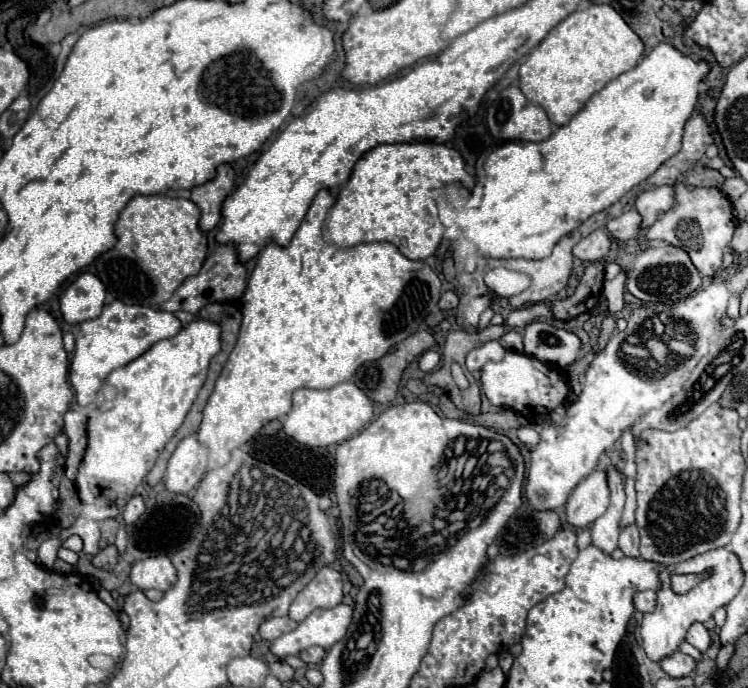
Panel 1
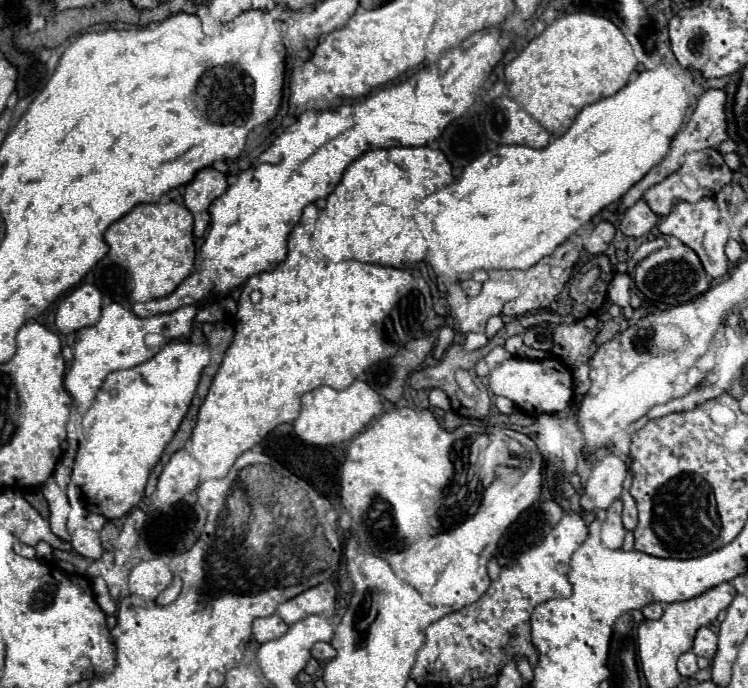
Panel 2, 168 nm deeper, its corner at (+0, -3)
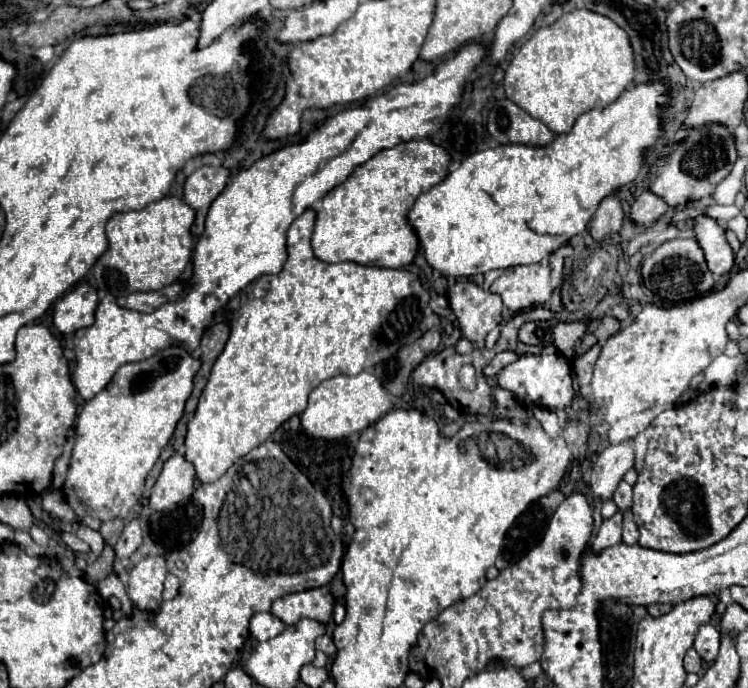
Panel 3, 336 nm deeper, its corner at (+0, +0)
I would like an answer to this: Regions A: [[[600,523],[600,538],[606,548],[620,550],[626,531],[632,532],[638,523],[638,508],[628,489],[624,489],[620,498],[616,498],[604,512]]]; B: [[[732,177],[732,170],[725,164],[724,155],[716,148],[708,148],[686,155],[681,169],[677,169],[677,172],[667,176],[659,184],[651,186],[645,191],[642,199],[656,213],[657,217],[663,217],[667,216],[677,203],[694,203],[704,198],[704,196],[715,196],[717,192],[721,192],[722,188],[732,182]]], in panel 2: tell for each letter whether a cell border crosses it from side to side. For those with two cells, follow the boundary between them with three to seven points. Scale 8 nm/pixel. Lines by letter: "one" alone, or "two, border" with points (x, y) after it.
A: two, border (619, 499), (623, 505), (621, 523), (626, 530)
B: one

